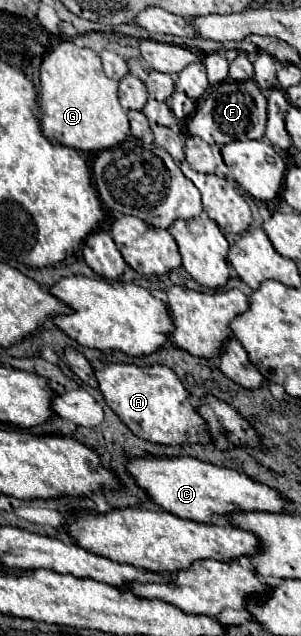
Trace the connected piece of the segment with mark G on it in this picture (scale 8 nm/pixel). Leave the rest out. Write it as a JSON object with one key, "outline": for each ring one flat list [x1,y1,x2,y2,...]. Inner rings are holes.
{"outline":[[63,41,41,65,41,129,51,143,77,151,103,151,119,145,131,131,117,99,117,83,103,73,101,59,87,47]]}

